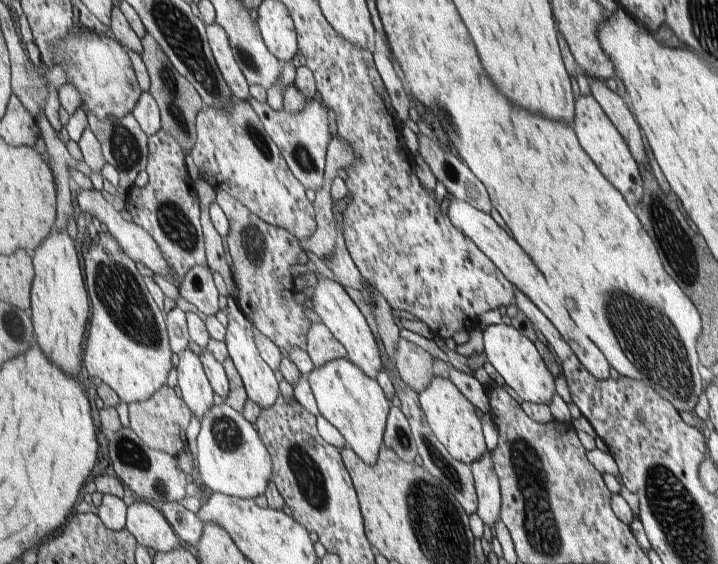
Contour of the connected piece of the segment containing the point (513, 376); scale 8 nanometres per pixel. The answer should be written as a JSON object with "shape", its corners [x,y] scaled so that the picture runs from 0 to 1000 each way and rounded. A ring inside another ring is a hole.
{"shape":[[[702,573],[678,578],[673,599],[675,626],[680,628],[682,645],[728,711],[748,716],[770,713],[770,702],[776,699],[774,667],[765,656],[756,629],[741,603],[714,576],[706,578]]]}

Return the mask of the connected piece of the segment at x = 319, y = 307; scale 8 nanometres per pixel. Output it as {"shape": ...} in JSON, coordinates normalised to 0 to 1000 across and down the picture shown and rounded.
{"shape":[[[442,495],[442,507],[429,516],[429,532],[435,548],[443,557],[444,564],[462,587],[464,592],[481,612],[485,621],[485,635],[492,640],[501,654],[517,670],[525,672],[533,651],[533,635],[525,596],[517,589],[511,564],[500,550],[500,543],[492,535],[492,528],[481,518],[481,511],[469,498]]]}

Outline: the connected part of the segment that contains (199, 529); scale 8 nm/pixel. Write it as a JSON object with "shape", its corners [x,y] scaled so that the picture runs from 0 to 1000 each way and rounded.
{"shape":[[[235,888],[226,892],[223,904],[259,965],[272,972],[279,963],[286,927],[274,910],[260,904],[255,894]]]}

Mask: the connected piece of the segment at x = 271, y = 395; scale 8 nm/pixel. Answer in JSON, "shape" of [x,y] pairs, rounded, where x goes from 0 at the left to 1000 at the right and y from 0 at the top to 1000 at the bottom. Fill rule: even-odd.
{"shape":[[[320,523],[318,527],[318,573],[315,574],[315,603],[319,631],[326,638],[333,663],[336,663],[343,684],[345,700],[352,713],[358,713],[368,725],[382,720],[386,707],[390,704],[391,691],[389,691],[389,674],[386,663],[359,619],[357,605],[357,578],[347,567],[347,562],[336,550],[333,537]]]}

